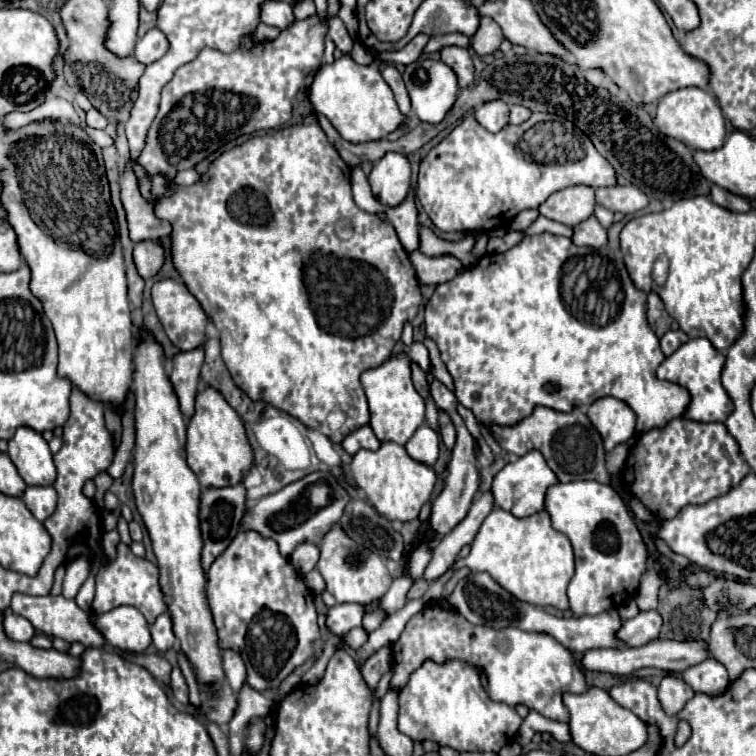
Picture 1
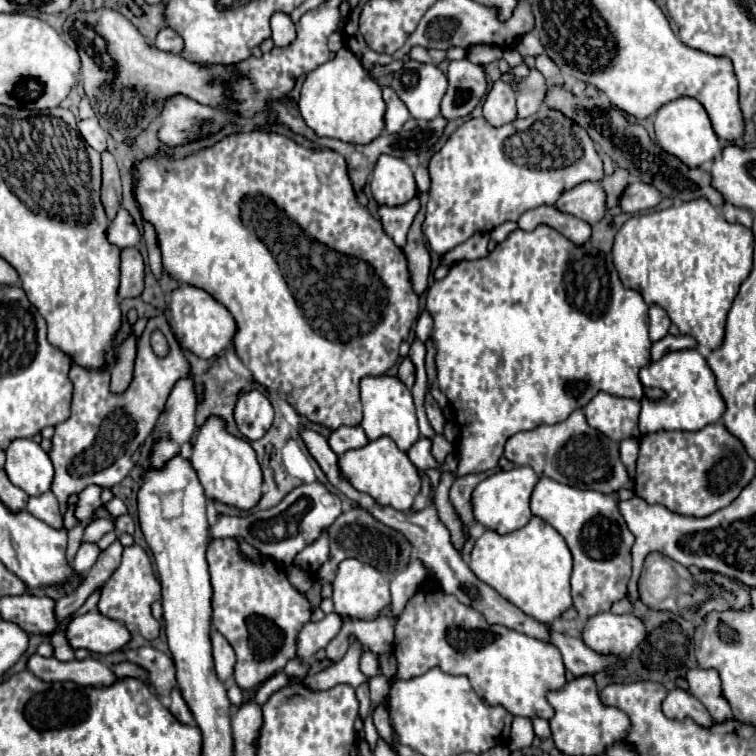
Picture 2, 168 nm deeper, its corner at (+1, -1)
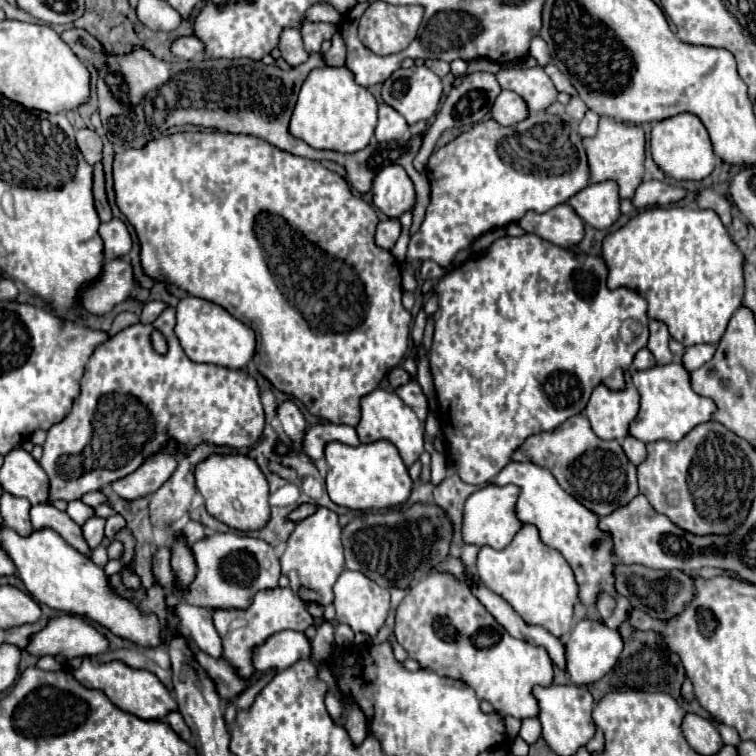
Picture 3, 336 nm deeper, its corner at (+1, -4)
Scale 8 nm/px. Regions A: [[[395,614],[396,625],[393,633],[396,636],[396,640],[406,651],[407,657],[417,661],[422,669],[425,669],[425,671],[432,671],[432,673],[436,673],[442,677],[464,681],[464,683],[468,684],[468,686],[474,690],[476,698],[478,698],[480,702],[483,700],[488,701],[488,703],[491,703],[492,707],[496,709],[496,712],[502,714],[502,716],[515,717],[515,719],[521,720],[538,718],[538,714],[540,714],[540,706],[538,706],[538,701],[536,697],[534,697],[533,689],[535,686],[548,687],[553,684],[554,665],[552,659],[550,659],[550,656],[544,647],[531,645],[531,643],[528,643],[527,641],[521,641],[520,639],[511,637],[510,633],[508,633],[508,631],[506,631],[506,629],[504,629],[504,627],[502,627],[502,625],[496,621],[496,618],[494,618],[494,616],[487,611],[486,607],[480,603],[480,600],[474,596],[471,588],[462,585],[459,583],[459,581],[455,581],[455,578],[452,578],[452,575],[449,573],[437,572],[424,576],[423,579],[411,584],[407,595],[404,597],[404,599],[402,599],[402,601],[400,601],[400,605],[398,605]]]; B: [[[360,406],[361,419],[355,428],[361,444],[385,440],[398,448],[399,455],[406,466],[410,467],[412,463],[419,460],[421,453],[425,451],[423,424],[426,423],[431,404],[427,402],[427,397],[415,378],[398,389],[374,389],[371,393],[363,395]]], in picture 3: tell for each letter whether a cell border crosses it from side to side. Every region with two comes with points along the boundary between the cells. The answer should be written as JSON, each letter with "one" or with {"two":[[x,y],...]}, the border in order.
{"A":"one","B":{"two":[[394,390],[409,407],[423,423]]}}

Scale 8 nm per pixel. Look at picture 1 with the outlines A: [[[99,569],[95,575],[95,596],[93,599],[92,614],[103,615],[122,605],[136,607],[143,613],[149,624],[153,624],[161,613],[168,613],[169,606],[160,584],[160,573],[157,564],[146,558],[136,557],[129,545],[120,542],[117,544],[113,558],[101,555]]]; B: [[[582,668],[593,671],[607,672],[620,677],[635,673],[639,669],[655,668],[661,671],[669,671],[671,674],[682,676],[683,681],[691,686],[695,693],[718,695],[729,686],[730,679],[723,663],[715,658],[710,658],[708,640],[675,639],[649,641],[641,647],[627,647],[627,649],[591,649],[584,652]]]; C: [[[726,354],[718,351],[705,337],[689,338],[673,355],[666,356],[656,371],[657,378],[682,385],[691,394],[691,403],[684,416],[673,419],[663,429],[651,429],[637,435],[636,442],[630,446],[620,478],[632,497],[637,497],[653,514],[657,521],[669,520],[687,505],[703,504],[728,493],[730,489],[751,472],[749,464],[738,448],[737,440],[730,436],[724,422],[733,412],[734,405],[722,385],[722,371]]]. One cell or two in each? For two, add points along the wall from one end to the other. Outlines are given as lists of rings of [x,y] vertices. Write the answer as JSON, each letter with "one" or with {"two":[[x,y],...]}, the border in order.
{"A":"one","B":{"two":[[709,658],[693,664],[681,675]]},"C":{"two":[[683,416],[703,422],[723,422]]}}

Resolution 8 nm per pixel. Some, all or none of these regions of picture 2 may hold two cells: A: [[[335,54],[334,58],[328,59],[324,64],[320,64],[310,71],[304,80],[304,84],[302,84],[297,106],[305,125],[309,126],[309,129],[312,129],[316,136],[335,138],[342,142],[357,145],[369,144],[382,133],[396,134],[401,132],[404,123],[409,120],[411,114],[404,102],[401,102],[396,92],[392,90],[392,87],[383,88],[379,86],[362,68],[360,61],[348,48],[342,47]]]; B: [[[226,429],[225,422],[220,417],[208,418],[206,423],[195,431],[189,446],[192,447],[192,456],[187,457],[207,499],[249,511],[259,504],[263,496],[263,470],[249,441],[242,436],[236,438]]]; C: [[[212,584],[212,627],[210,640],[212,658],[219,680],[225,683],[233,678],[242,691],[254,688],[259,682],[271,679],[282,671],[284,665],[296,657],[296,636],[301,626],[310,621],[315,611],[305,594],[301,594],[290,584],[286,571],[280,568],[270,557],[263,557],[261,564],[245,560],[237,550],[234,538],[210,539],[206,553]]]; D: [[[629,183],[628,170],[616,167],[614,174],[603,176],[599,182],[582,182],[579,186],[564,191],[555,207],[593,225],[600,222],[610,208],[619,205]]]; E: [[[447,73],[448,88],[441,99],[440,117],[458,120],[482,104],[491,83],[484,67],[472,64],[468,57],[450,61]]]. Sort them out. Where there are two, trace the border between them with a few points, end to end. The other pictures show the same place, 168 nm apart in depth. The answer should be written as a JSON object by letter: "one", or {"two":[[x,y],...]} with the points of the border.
{"A":{"two":[[383,88],[383,128],[385,132]]},"B":"one","C":{"two":[[213,626],[234,652],[235,662],[232,666],[232,677]]},"D":{"two":[[599,182],[599,185],[606,194],[606,205],[609,208]]},"E":"one"}

